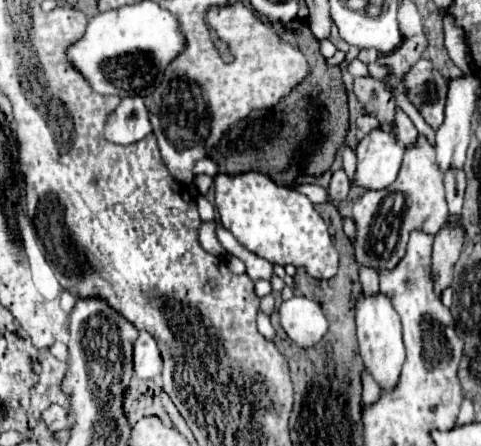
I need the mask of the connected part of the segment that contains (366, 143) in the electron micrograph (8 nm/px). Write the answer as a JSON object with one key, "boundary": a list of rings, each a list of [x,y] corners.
{"boundary":[[[372,129],[356,147],[358,171],[354,183],[366,189],[384,189],[392,185],[404,151],[406,147],[398,141],[394,131]]]}

